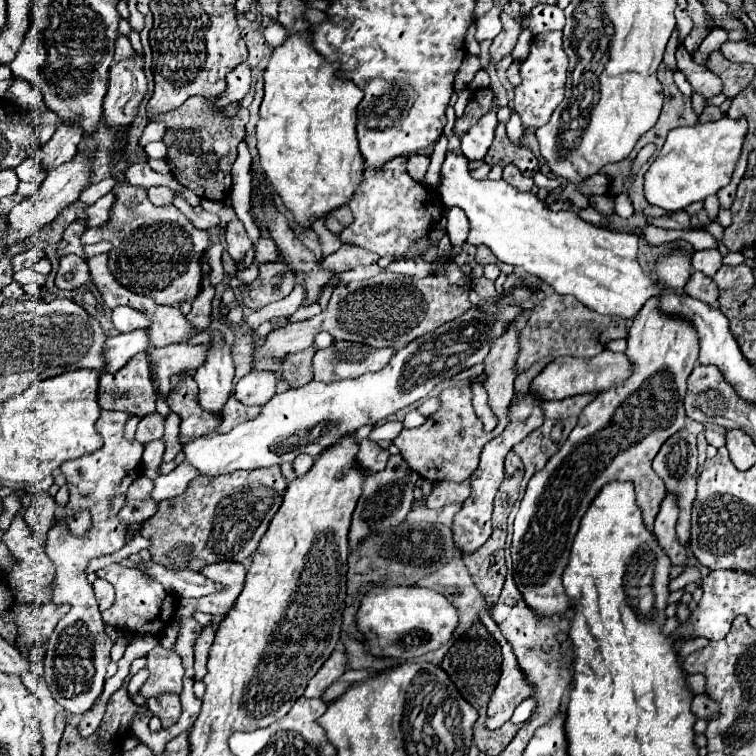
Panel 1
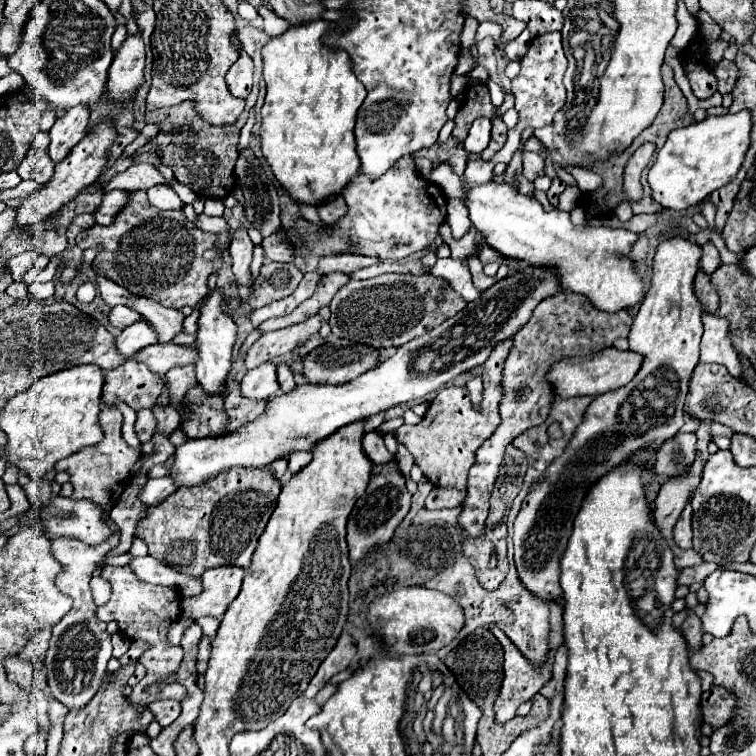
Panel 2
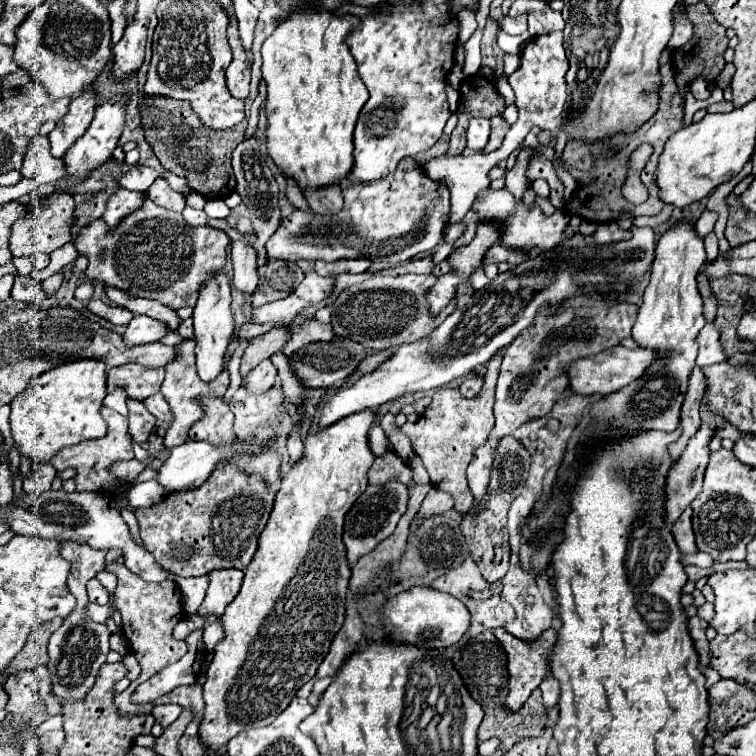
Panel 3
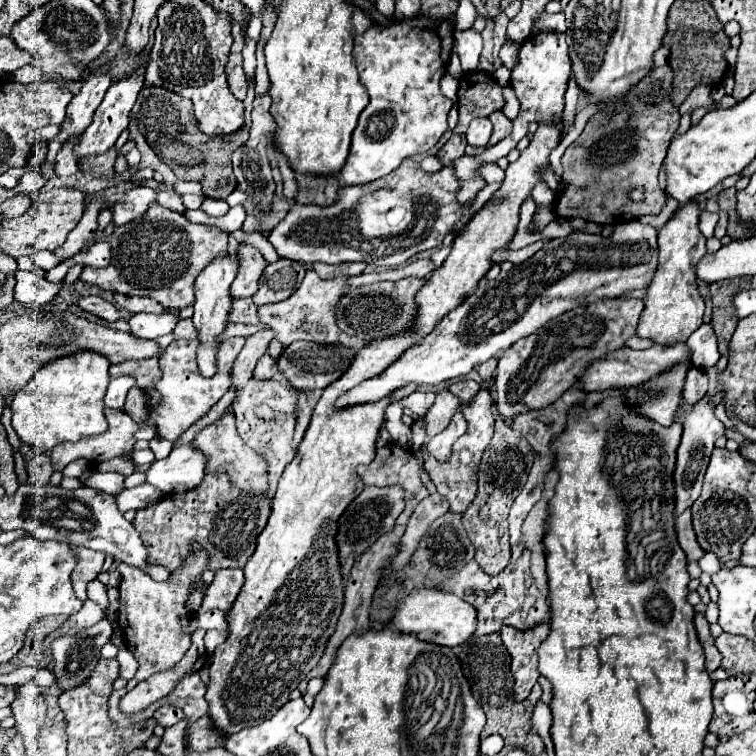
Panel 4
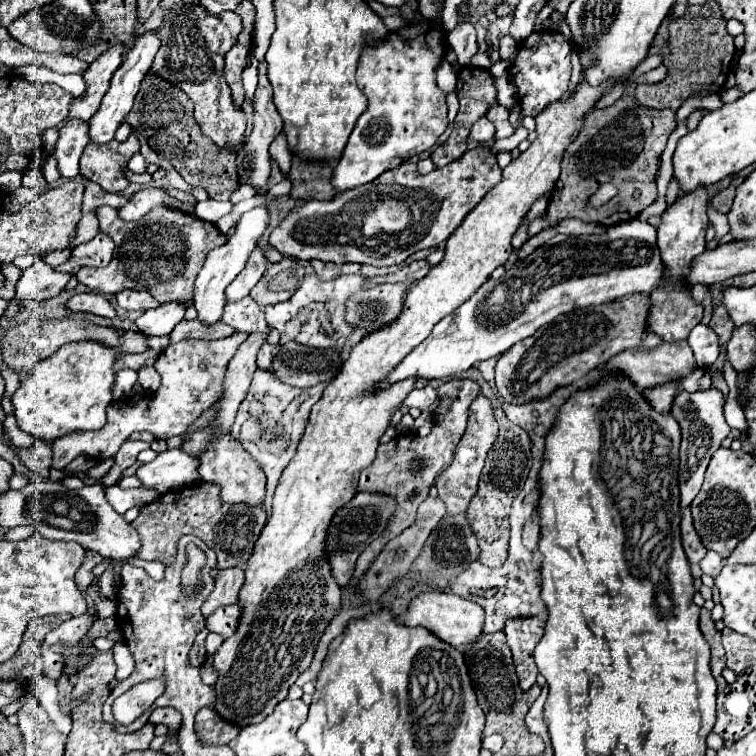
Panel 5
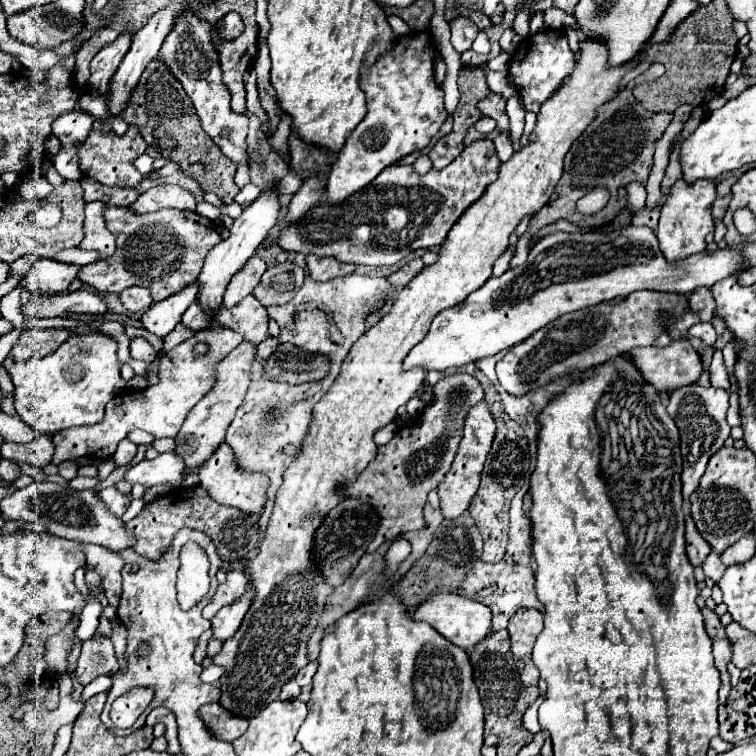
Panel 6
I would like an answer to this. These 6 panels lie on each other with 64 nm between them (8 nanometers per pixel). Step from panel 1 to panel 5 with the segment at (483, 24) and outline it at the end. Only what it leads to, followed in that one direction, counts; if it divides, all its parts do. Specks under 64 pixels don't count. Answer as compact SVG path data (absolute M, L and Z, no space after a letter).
M458 22L458 26L447 35L447 43L457 56L461 66L468 66L476 54L476 28L472 22Z

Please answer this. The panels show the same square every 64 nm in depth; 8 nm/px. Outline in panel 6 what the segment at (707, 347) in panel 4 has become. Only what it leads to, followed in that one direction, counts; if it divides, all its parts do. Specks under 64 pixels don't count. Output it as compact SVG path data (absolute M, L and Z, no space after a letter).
M698 322L694 324L690 330L688 330L690 336L698 336L704 340L706 346L714 346L714 340L716 340L716 330L710 322Z

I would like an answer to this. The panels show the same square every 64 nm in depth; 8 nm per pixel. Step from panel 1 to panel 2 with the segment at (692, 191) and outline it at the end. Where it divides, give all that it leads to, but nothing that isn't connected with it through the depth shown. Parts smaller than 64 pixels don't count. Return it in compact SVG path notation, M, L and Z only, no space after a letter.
M740 110L738 114L706 116L702 122L670 132L648 174L654 200L664 208L686 210L708 198L716 188L732 182L750 148L750 130L752 114Z

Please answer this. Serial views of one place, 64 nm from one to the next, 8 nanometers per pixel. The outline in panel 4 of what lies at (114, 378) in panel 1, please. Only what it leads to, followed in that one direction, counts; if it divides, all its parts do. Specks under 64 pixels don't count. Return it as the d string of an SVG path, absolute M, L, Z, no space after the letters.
M144 358L144 360L126 360L120 364L110 366L110 376L116 378L120 374L132 374L136 378L136 386L142 390L146 386L154 386L160 378L160 368L156 358Z

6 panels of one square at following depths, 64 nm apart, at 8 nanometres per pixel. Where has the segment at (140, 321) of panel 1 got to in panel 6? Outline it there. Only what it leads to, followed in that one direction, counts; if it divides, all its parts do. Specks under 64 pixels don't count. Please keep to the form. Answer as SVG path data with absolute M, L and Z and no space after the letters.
M76 290L62 294L30 294L22 302L24 318L54 318L54 316L70 316L70 314L104 314L108 308L100 300L100 296Z

